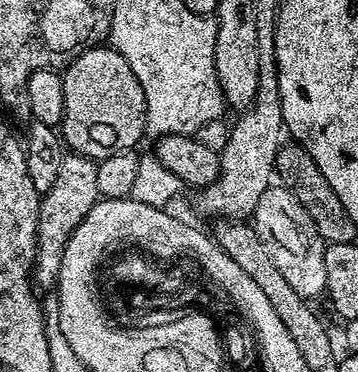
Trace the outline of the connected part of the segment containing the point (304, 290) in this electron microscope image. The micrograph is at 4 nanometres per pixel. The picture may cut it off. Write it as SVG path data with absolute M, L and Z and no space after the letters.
M271 184L266 189L254 209L252 225L260 240L264 240L268 252L272 252L272 260L276 260L276 268L280 268L284 280L288 280L288 284L292 284L302 298L315 300L326 294L324 252L327 243L322 241L320 232L316 232L312 216L304 212L304 204L292 196L288 187Z

